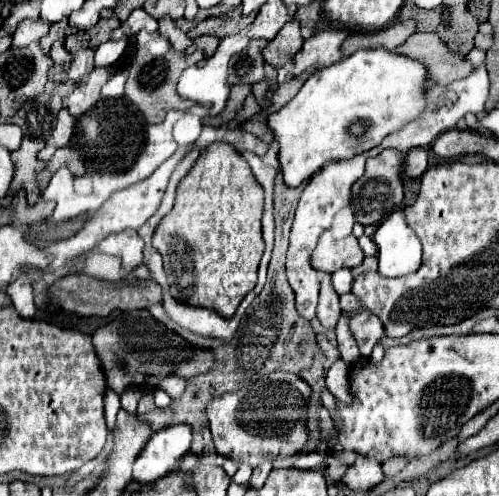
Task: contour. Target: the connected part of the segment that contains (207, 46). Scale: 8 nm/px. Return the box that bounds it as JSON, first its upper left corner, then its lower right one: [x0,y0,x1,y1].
[185,35,219,59]

